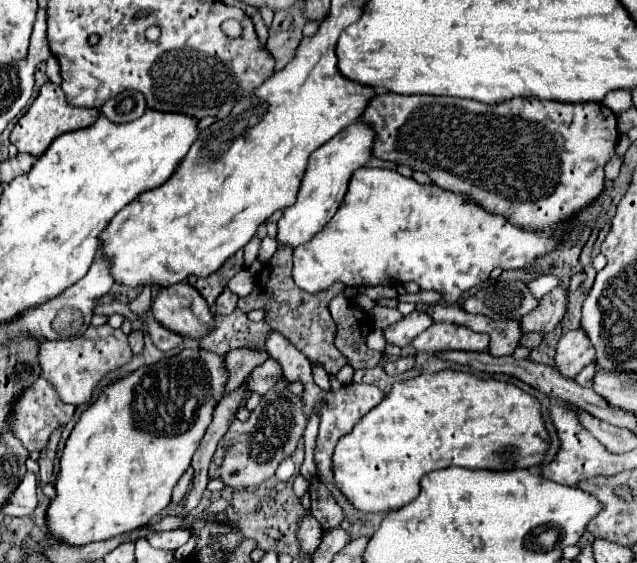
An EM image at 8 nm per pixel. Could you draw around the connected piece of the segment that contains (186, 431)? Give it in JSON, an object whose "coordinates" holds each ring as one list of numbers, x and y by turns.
{"coordinates":[[182,349,180,353,172,355,164,363,144,365,144,367,138,367,136,371,124,375,122,379,110,381,102,389,98,399,94,403,90,403,88,409,80,415,80,421,74,425,74,429,72,429,68,441,66,441,66,447,64,447,64,453,62,453,62,459,60,459,60,473,58,473,56,485,54,485,58,495,56,495,56,499,52,499,52,503,48,507,48,529,50,529,50,533,54,537,58,537,60,541,68,543,68,545,86,545,86,543,92,543,92,541,104,541,104,539,134,531,134,529,146,525,162,509,166,509,176,483,180,481,184,471,190,467,192,457,194,457,196,449,200,447,200,441,202,441,208,425,212,423,212,413,226,393,226,381,228,381,228,369,224,367,224,357,212,355,212,351,204,351,204,349]]}

